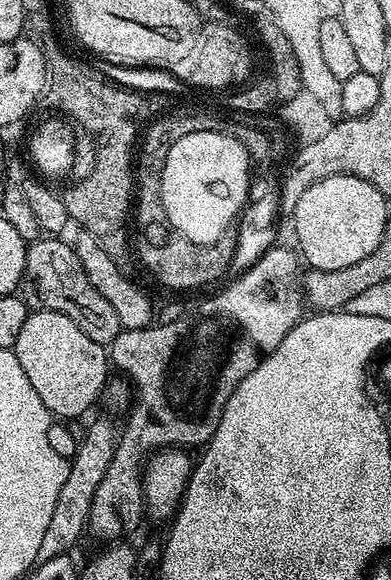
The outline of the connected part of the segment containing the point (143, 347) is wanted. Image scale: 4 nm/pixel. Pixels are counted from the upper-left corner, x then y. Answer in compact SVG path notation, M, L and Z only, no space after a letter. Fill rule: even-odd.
M275 246L265 252L247 272L241 273L223 292L210 296L195 312L179 315L167 324L158 322L148 328L132 330L127 328L108 346L108 360L119 368L132 385L132 403L125 417L126 429L121 429L114 445L114 456L108 463L92 504L88 523L89 535L99 536L102 542L114 542L134 528L144 517L144 497L142 494L143 469L134 463L145 461L159 450L191 450L199 444L210 443L216 426L228 406L228 398L240 386L240 382L253 370L258 361L272 355L284 342L284 338L304 319L304 272L298 269L300 256L293 247Z

